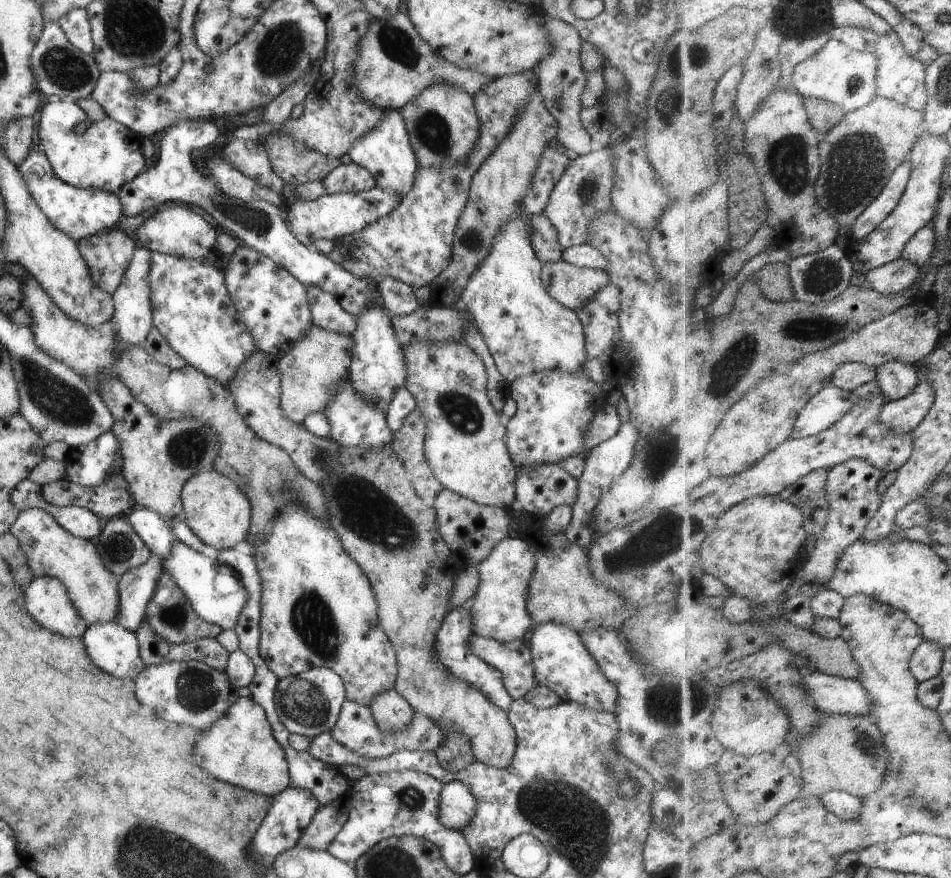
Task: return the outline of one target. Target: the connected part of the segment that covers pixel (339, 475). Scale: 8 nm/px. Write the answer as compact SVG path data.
M391 444L380 449L341 447L339 460L336 470L321 481L319 486L327 500L330 526L336 532L342 549L367 577L378 604L378 626L391 641L397 657L394 689L415 712L425 714L441 730L467 737L475 761L500 769L506 767L511 762L516 745L508 712L495 706L479 689L448 673L432 653L436 630L448 613L454 579L451 572L451 551L437 532L434 508L430 502L417 496L408 472L403 468Z

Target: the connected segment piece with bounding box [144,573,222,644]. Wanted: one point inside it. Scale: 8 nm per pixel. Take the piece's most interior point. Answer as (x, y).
(169, 613)

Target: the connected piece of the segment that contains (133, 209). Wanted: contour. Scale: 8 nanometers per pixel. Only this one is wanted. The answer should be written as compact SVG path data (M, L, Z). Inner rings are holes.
M179 119L159 133L161 138L159 138L159 154L155 166L147 168L130 181L123 183L116 192L125 216L145 215L150 207L165 202L178 202L181 205L195 204L205 210L209 216L214 217L221 228L231 230L240 244L261 251L270 261L282 266L304 286L319 286L331 293L343 310L356 317L360 314L361 308L367 307L374 295L379 294L376 288L377 280L367 277L357 278L327 255L301 244L290 233L284 218L280 215L280 210L275 205L264 200L243 202L241 199L226 197L209 175L199 173L191 161L191 150L207 146L215 140L217 131L214 122Z

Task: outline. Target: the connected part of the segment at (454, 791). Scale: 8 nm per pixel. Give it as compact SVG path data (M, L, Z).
M446 782L438 794L438 821L448 829L463 828L476 810L476 800L464 782Z

